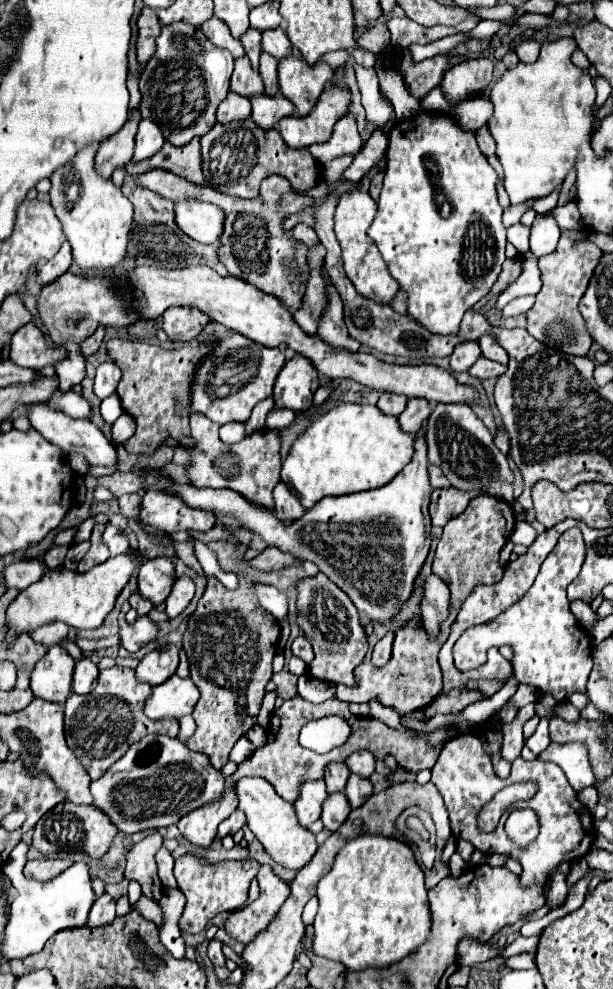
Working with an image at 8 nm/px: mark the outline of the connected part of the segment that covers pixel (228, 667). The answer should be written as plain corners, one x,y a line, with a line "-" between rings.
239,574
239,588
227,590
221,582
209,578
205,594
183,636
183,648
191,662
191,680
201,692
193,710
197,730
187,740
187,746
195,752
205,752
215,768
223,768
229,762
233,744
257,724
265,686
273,674
271,660
277,652
281,628
279,622
259,606
251,592
253,584
255,580

